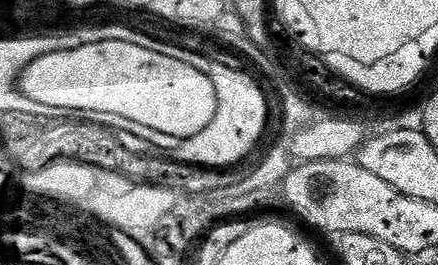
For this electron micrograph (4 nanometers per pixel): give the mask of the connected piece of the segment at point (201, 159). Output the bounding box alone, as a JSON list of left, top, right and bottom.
[161,43,266,169]

